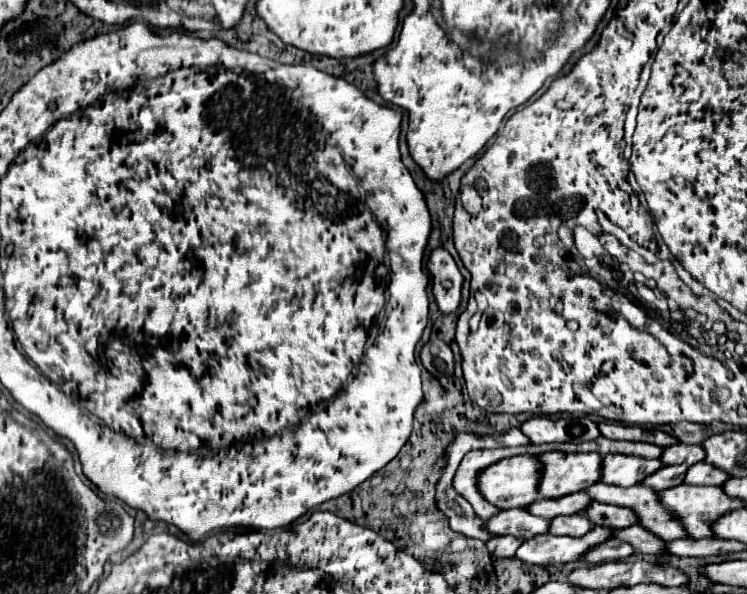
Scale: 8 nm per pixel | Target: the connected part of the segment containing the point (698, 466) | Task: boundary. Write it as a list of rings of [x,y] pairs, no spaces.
[[[700,461],[700,463],[694,463],[692,467],[688,467],[688,471],[684,475],[684,483],[688,483],[688,485],[720,485],[728,477],[730,475],[724,475],[724,471],[716,471],[716,467]]]

